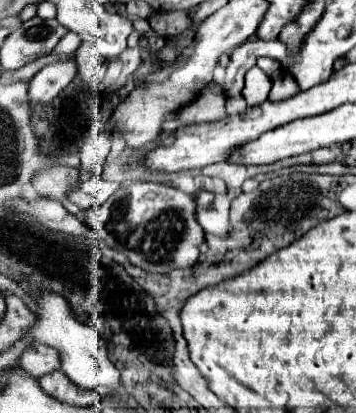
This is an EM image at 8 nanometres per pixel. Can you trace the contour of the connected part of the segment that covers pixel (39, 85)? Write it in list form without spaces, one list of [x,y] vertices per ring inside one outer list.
[[[57,61],[45,65],[29,83],[31,103],[49,103],[53,101],[77,75],[77,61]]]

